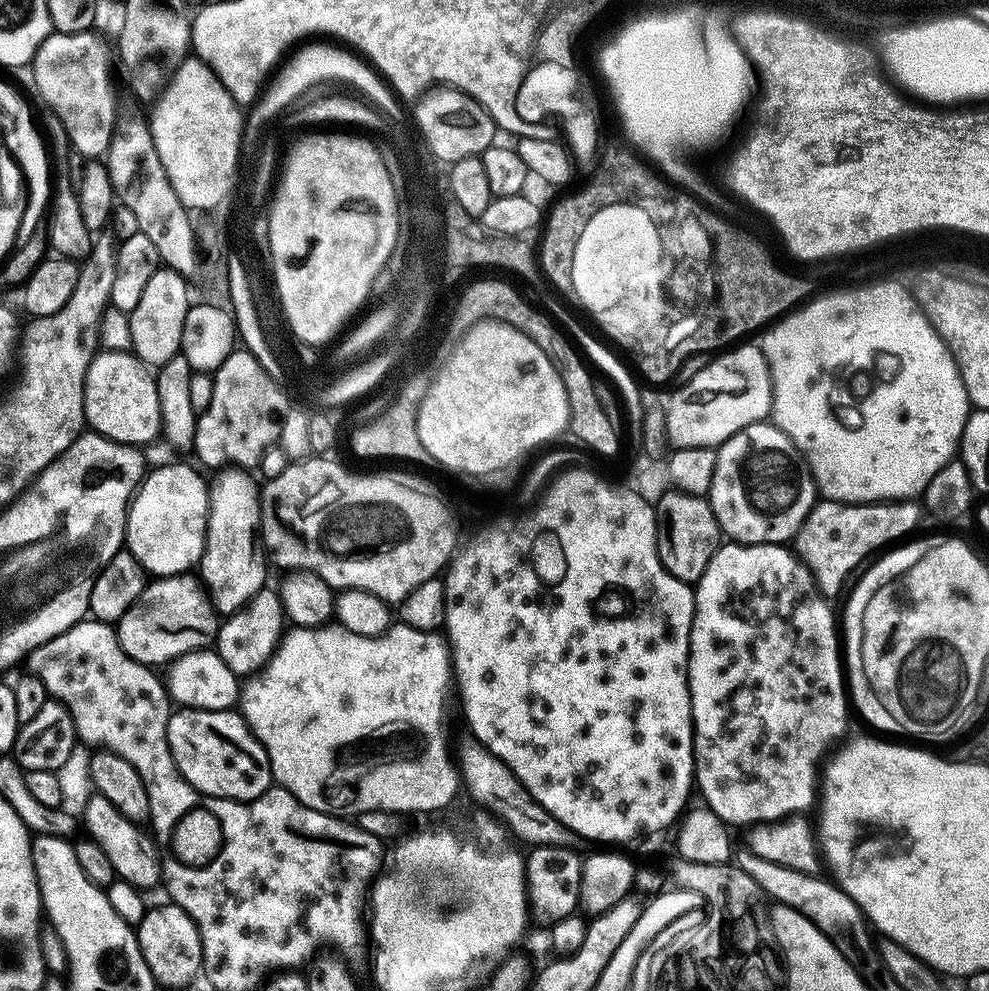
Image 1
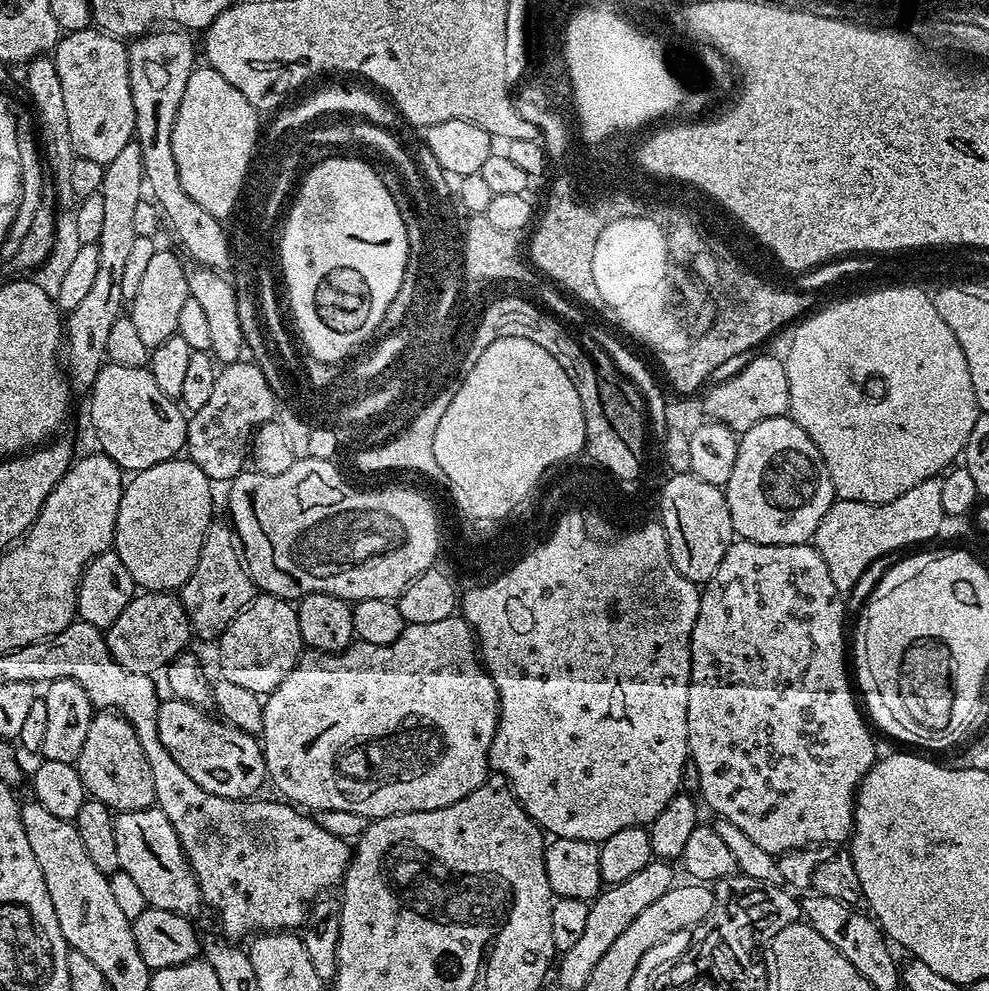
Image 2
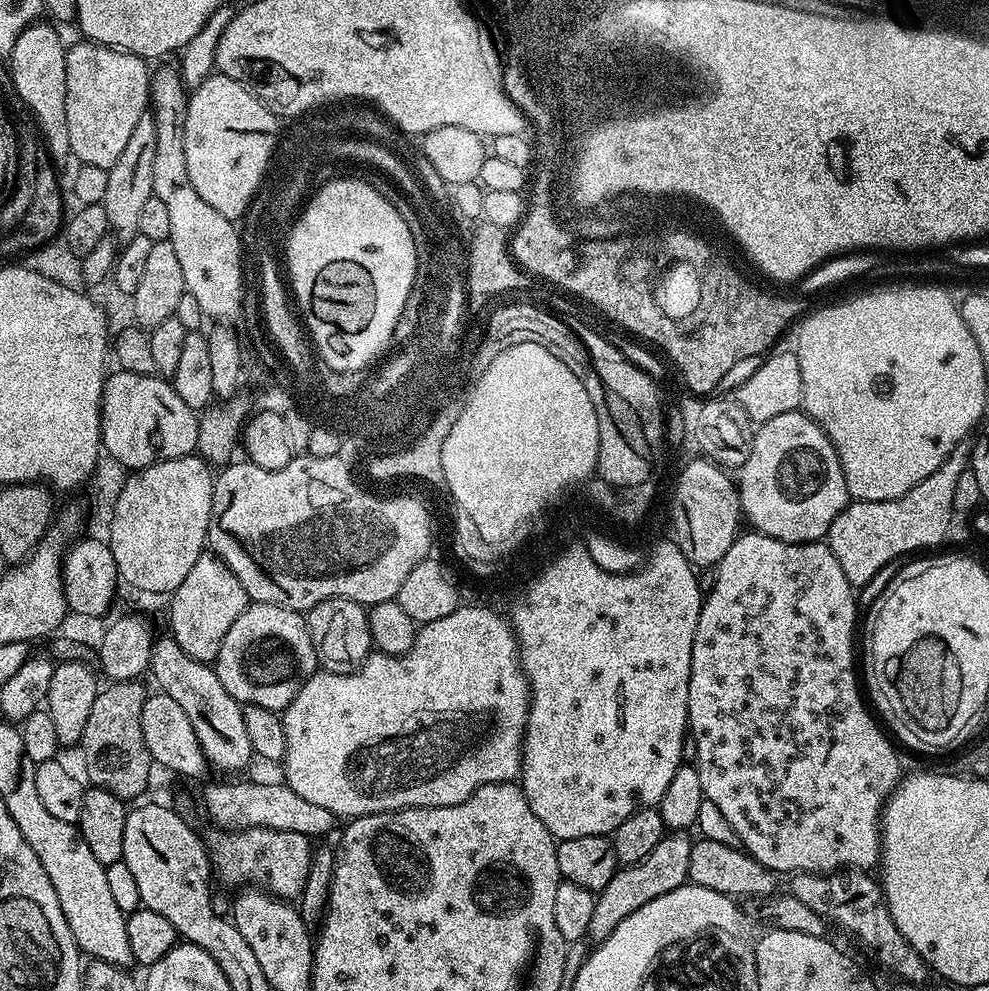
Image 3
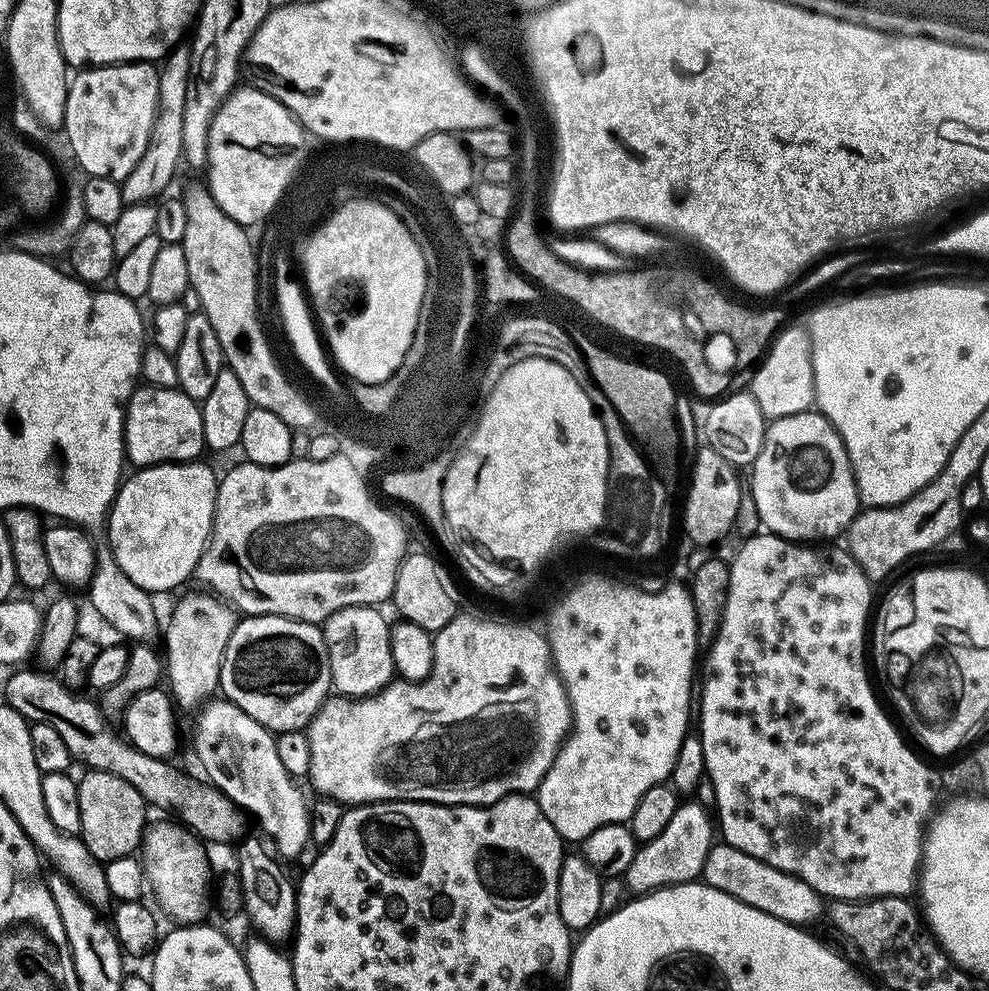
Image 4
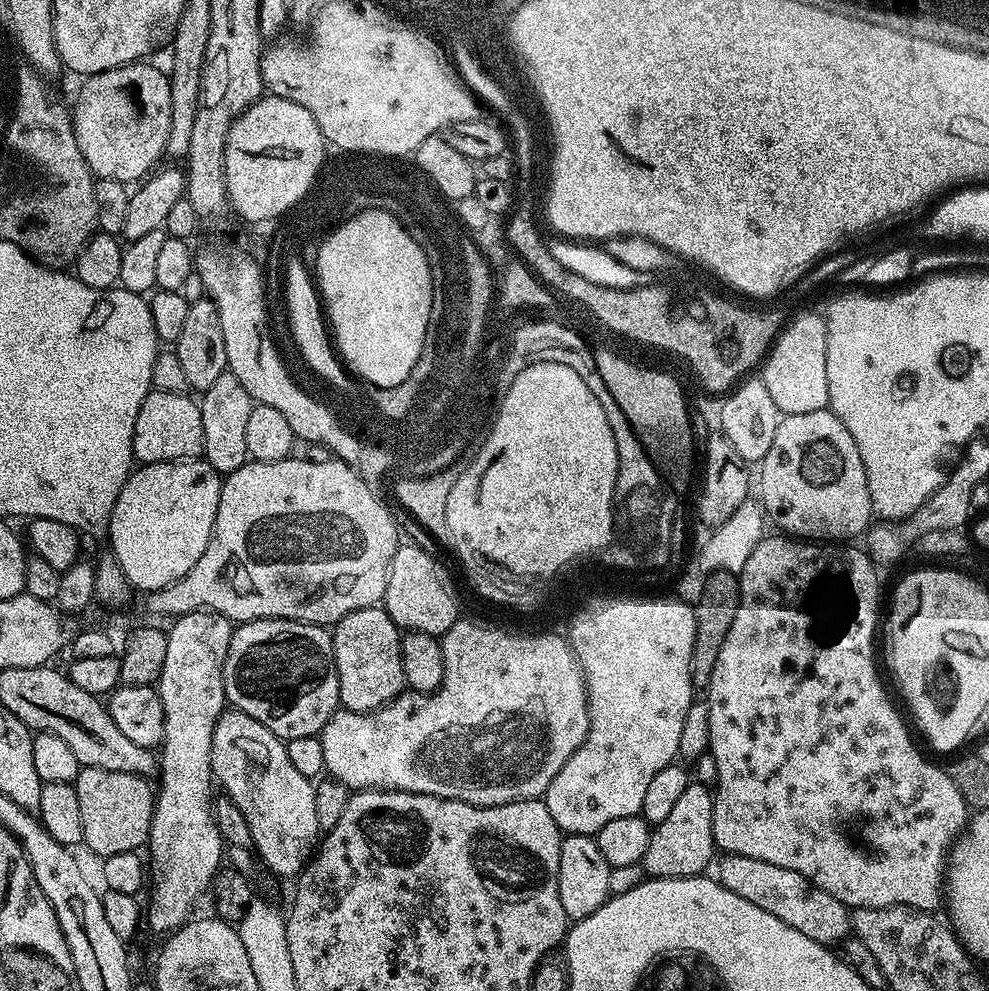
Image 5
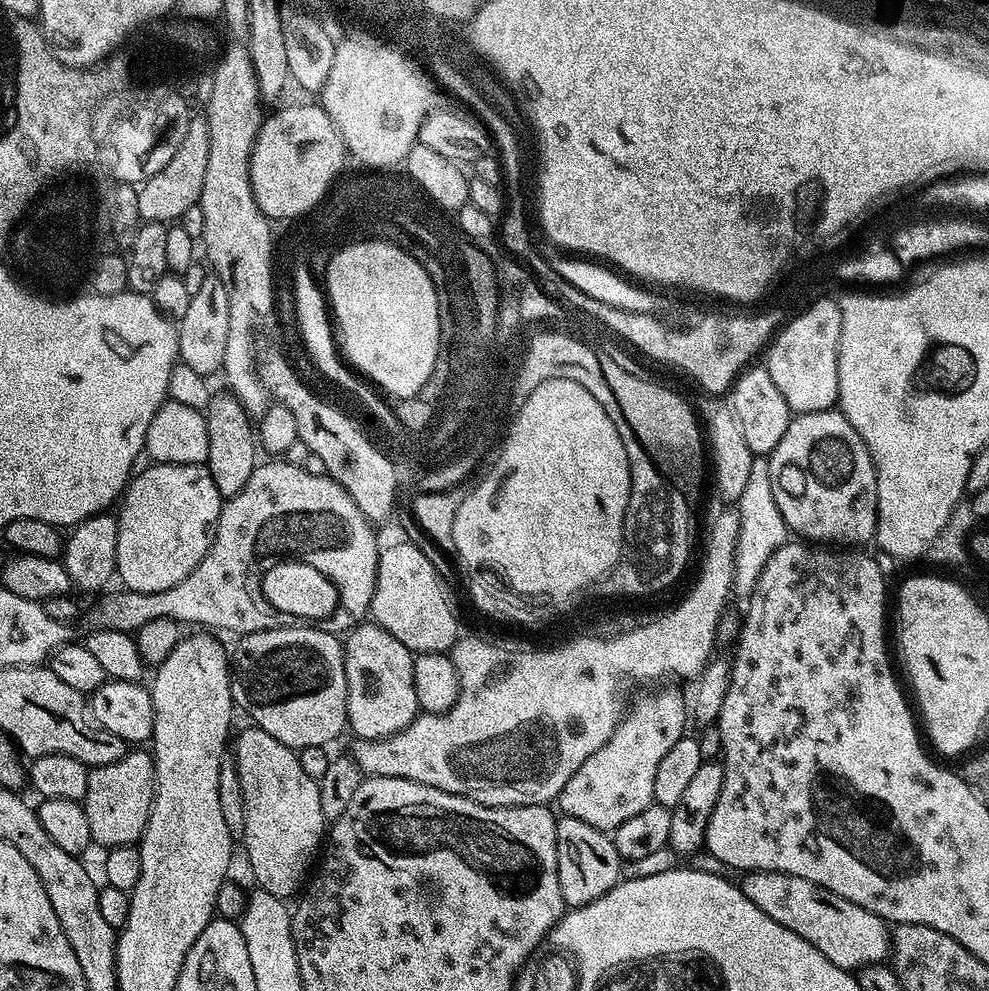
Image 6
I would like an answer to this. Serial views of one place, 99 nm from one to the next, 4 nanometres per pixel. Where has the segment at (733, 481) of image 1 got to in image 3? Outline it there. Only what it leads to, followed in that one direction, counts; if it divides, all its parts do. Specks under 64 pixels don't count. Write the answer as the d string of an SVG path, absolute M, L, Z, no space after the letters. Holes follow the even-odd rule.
M797 410L778 414L755 429L752 449L746 462L738 470L740 507L753 529L776 540L791 544L811 544L827 537L834 518L850 503L848 487L842 474L842 466L834 446L813 417Z

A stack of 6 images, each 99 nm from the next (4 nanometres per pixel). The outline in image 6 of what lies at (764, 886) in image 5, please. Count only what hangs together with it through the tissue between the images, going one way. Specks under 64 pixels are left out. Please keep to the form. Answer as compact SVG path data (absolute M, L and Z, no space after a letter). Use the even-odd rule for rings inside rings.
M749 872L741 880L744 881L739 881L738 886L762 914L770 914L774 922L806 938L806 942L810 942L814 950L826 954L834 966L859 970L868 964L883 964L889 959L889 925L870 910L862 910L862 906L854 906L854 902L846 902L846 898L838 898L838 894L822 886L790 874Z

